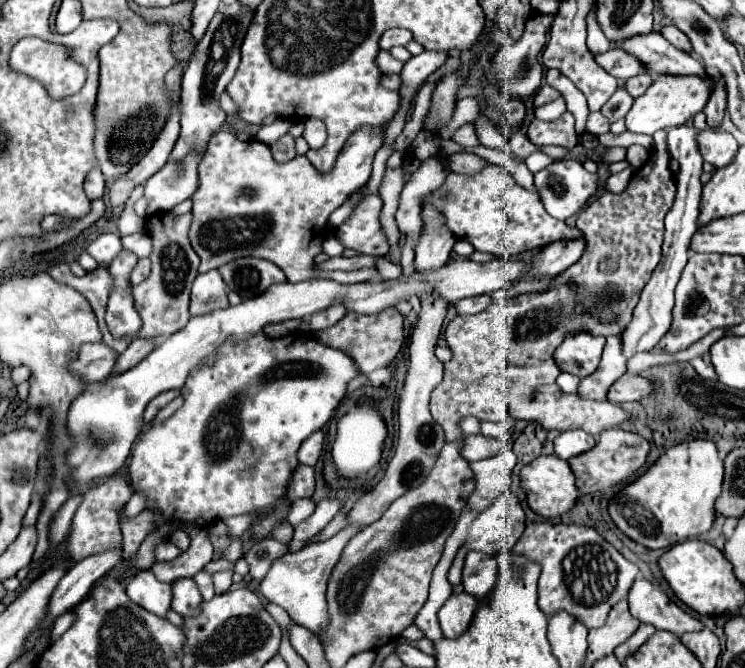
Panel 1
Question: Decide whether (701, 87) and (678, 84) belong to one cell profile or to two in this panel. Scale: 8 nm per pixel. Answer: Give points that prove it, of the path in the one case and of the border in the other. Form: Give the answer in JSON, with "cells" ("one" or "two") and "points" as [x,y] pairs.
{"cells":"one","points":[[695,84]]}

